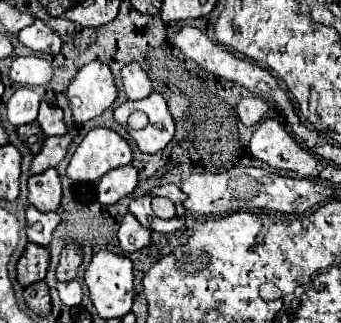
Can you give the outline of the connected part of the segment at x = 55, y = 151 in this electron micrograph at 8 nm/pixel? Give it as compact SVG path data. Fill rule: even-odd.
M71 135L47 137L47 141L41 147L41 151L33 157L31 173L41 173L41 171L45 171L49 167L57 167L63 161L69 143L71 143Z

